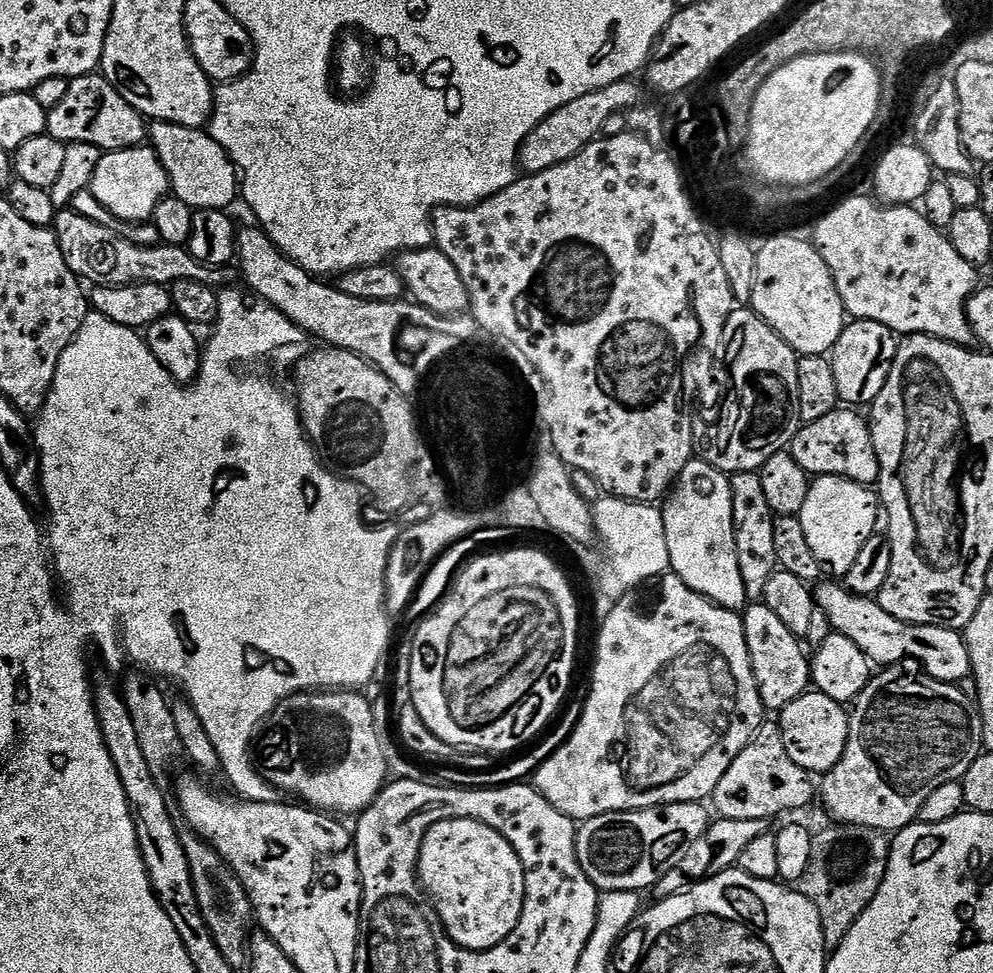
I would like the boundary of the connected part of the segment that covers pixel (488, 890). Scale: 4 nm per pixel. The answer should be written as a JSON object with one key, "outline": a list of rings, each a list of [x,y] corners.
{"outline":[[[446,819],[442,822],[435,823],[434,826],[427,831],[426,838],[419,850],[419,862],[417,864],[417,879],[422,888],[425,888],[427,894],[434,902],[436,912],[446,928],[445,935],[447,939],[455,942],[462,949],[468,949],[471,952],[484,952],[492,949],[496,945],[500,945],[513,932],[521,918],[522,906],[525,902],[525,872],[521,864],[521,860],[517,856],[517,852],[512,846],[496,830],[485,823],[478,822],[474,819]]]}

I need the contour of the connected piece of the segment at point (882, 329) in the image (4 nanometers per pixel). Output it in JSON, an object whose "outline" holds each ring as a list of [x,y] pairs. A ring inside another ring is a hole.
{"outline":[[[852,320],[845,323],[842,334],[830,353],[834,382],[838,382],[838,394],[845,405],[871,406],[874,398],[882,394],[882,386],[886,386],[886,378],[890,378],[897,347],[897,333],[878,322]]]}

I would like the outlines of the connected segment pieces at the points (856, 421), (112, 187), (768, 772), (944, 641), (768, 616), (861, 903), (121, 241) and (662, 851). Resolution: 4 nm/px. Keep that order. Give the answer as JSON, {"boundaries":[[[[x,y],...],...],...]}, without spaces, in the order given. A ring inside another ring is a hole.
{"boundaries":[[[[837,410],[826,414],[826,418],[818,418],[818,422],[810,422],[803,425],[800,431],[792,439],[790,445],[790,455],[802,466],[802,470],[807,472],[809,477],[818,476],[841,476],[847,480],[852,480],[855,484],[872,486],[880,479],[880,463],[878,454],[874,450],[872,441],[872,430],[867,419],[859,416],[856,410]]],[[[151,146],[127,148],[124,151],[103,153],[98,162],[98,170],[94,170],[92,197],[112,215],[113,221],[125,220],[128,224],[140,224],[143,220],[151,221],[159,204],[169,195],[168,175],[162,162],[156,157],[156,149]]],[[[768,722],[744,747],[742,754],[738,754],[738,758],[734,758],[734,762],[730,762],[730,770],[726,770],[726,774],[722,774],[722,782],[718,782],[718,786],[712,791],[710,800],[711,803],[716,803],[715,815],[717,817],[772,822],[775,821],[775,816],[780,816],[783,812],[796,812],[799,808],[806,807],[811,802],[812,796],[814,800],[812,780],[813,777],[804,772],[802,766],[798,766],[798,762],[794,762],[794,758],[790,758],[779,727],[775,723]]],[[[840,582],[821,583],[815,589],[815,607],[828,619],[828,624],[837,636],[850,638],[862,654],[873,665],[895,666],[911,662],[919,666],[935,680],[943,684],[959,685],[960,680],[968,680],[972,675],[970,650],[966,646],[963,635],[954,628],[939,628],[925,624],[907,624],[882,610],[882,606],[871,596],[859,596],[848,591]]],[[[752,602],[742,612],[744,618],[744,633],[746,634],[746,646],[750,650],[750,666],[754,670],[754,682],[758,686],[758,694],[762,698],[765,709],[769,713],[778,714],[790,702],[794,702],[799,696],[809,691],[812,684],[812,666],[809,653],[804,653],[801,637],[790,632],[785,623],[778,618],[774,610],[763,602]]],[[[831,826],[825,832],[817,831],[812,837],[810,846],[810,863],[806,865],[806,874],[798,882],[798,890],[818,910],[818,918],[822,922],[825,949],[834,950],[850,934],[850,926],[858,922],[858,918],[874,902],[878,890],[882,886],[882,878],[886,878],[888,856],[892,852],[889,837],[873,828],[854,828],[851,826]]],[[[60,210],[54,225],[56,241],[66,258],[66,266],[81,281],[92,286],[122,288],[125,284],[162,284],[171,286],[178,280],[197,280],[203,284],[219,286],[226,274],[224,268],[206,268],[198,264],[191,251],[183,247],[157,246],[147,248],[135,244],[116,233],[115,227],[106,228],[71,210]]],[[[703,803],[663,804],[661,808],[639,808],[636,812],[607,812],[583,821],[576,833],[578,862],[601,893],[638,892],[651,889],[704,836],[710,812]]]]}

